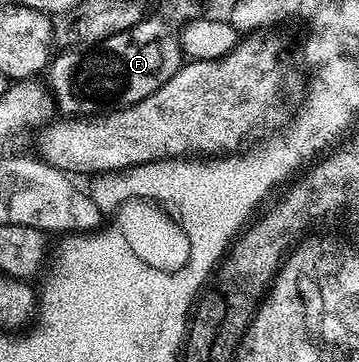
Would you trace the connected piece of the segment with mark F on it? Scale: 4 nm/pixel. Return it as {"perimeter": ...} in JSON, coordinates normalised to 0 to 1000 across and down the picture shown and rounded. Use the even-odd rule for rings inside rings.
{"perimeter":[[[404,50],[382,61],[362,83],[287,110],[265,133],[170,141],[142,169],[128,199],[128,221],[142,240],[145,265],[156,273],[159,301],[181,323],[267,326],[295,309],[326,309],[334,298],[373,293],[396,282],[396,271],[418,271],[418,260],[429,260],[440,238],[485,215],[485,204],[501,185],[507,185],[507,141],[493,91],[479,91],[446,55]]]}

